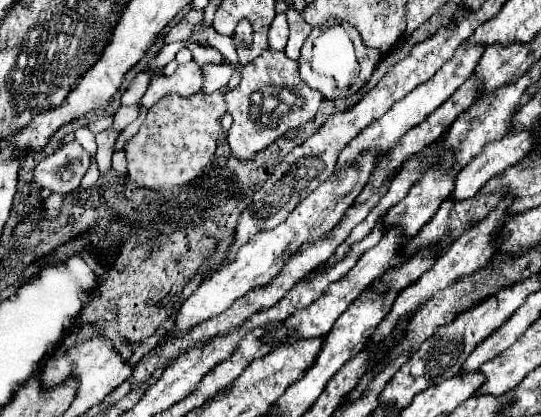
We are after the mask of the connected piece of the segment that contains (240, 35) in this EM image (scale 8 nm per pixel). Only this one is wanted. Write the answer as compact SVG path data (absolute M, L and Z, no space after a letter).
M247 20L239 22L239 26L237 26L235 34L231 36L231 42L233 42L233 48L237 48L241 42L245 42L247 46L251 44L251 24L249 24Z

